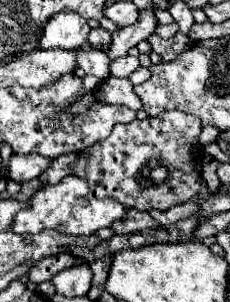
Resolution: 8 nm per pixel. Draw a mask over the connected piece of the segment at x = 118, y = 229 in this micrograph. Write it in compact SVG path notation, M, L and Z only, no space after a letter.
M129 208L121 220L111 224L111 230L115 234L125 234L125 236L141 232L145 228L157 228L157 224L155 224L155 220L147 212L139 212L135 208Z

